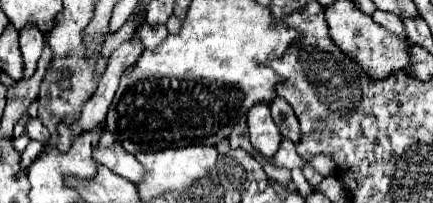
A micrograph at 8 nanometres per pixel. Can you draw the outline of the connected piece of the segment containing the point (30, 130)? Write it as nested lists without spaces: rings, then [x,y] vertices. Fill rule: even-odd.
[[[29,119],[25,125],[25,135],[29,135],[29,139],[37,139],[43,143],[49,137],[49,131],[41,125],[39,119]]]

